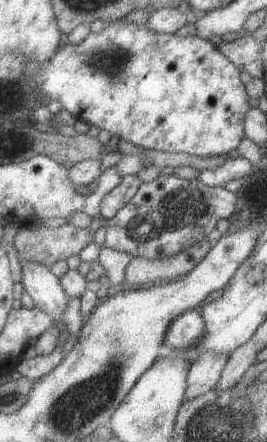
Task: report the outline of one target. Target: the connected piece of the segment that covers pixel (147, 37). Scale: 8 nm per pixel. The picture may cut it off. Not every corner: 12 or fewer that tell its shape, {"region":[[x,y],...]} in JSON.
{"region":[[123,19],[31,84],[144,153],[233,155],[239,69]]}

